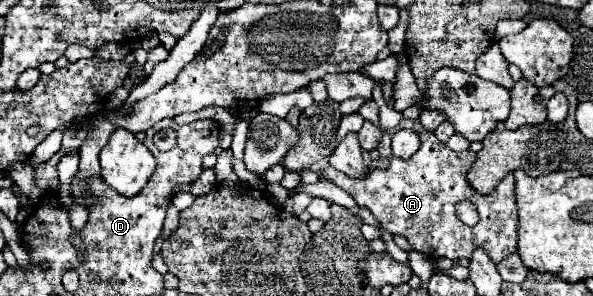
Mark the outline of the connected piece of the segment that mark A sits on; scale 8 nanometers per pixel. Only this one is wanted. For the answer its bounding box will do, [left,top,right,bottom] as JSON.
[320,120,518,264]

